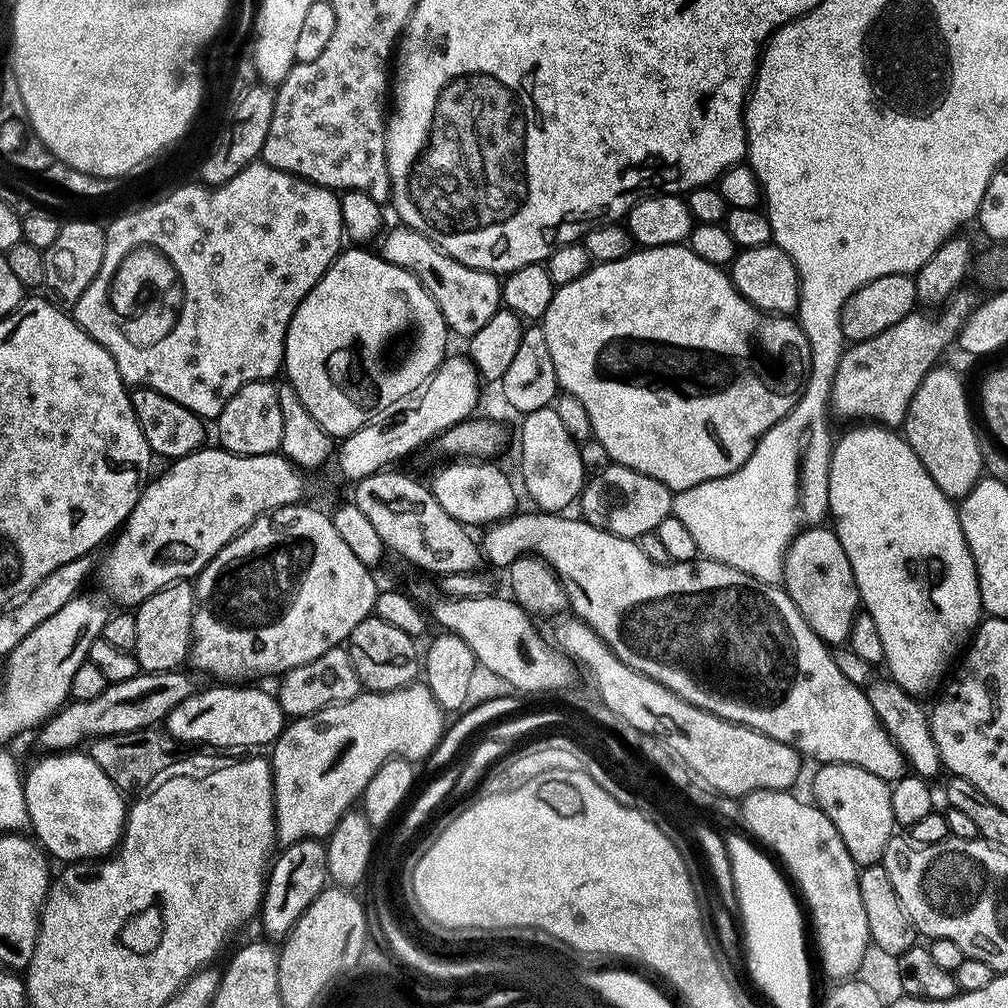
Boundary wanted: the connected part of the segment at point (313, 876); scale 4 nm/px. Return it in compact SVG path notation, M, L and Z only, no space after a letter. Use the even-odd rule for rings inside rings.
M296 840L287 845L275 857L266 877L262 920L264 932L269 941L284 942L303 918L314 901L322 895L330 884L328 874L328 845L322 840ZM272 939L272 940L271 940Z

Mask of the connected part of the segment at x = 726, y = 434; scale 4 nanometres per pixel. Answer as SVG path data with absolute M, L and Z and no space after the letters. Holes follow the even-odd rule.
M677 246L677 247L674 247L674 248L645 248L645 249L643 249L643 250L636 250L636 251L633 251L633 253L632 253L632 255L631 255L631 257L630 257L630 263L629 263L629 264L627 264L627 263L625 263L625 262L610 262L610 263L609 263L609 264L596 264L596 265L595 265L595 266L592 266L592 267L591 267L591 268L590 268L590 269L588 269L588 272L587 272L587 273L585 273L585 275L584 275L584 276L582 276L582 277L580 277L580 278L578 278L578 280L577 280L577 281L574 281L574 282L570 282L570 284L569 284L569 285L566 285L566 286L564 286L564 287L557 287L557 290L556 290L556 297L555 297L555 298L554 298L554 302L550 302L550 310L546 310L546 314L545 314L545 315L544 315L544 319L543 319L543 321L542 321L542 327L543 327L543 330L544 330L544 333L545 333L545 334L546 334L546 343L547 343L547 344L548 344L548 345L550 345L550 358L554 358L554 370L555 370L555 371L556 371L556 373L557 373L557 374L558 374L558 382L559 382L559 383L560 383L560 387L561 387L561 389L563 389L563 391L564 391L564 392L565 392L565 393L566 393L566 392L567 392L567 391L568 391L568 392L569 392L569 394L570 394L570 395L572 395L572 396L573 396L573 398L574 398L574 399L576 399L576 400L577 400L577 402L578 402L578 403L580 403L580 404L581 404L581 406L582 406L582 407L584 407L584 412L585 412L585 414L586 414L586 415L588 415L588 420L589 420L589 422L590 422L590 423L592 423L592 432L591 432L591 435L592 435L592 436L593 436L593 437L594 437L594 438L595 438L595 440L597 440L597 441L598 441L598 442L602 442L602 446L606 446L606 454L610 454L610 458L611 458L611 459L612 459L612 462L613 462L613 465L620 465L620 466L622 466L622 467L628 467L628 468L629 468L629 469L630 469L630 470L634 470L634 471L636 471L636 472L641 472L641 473L642 473L642 474L644 474L644 475L648 475L648 476L649 476L649 477L650 477L650 478L652 478L652 479L657 479L657 480L658 480L658 482L662 482L662 483L664 483L664 484L665 484L665 486L666 486L666 487L668 487L668 488L669 488L669 490L670 490L670 491L672 491L672 492L673 492L673 493L674 493L674 494L675 494L675 493L678 493L678 492L685 492L685 491L686 491L686 490L694 490L694 489L695 489L695 488L697 488L697 487L698 487L698 486L702 486L702 485L703 485L703 484L705 484L705 483L706 483L706 482L714 482L714 481L715 481L715 480L721 480L721 479L722 479L722 478L726 478L726 477L727 477L727 476L732 476L732 475L734 475L734 473L736 473L736 472L737 472L737 471L738 471L738 470L742 470L742 466L746 466L746 462L750 462L750 458L751 458L751 457L752 457L752 455L753 455L753 454L754 454L754 450L755 450L755 449L756 449L756 447L757 447L757 446L758 446L758 445L759 445L759 444L760 444L760 439L762 439L762 437L764 437L764 435L766 435L766 434L767 434L767 432L769 432L769 431L770 431L770 430L774 430L774 426L778 426L778 422L782 422L782 421L783 421L783 420L785 420L785 418L787 418L787 417L788 417L788 416L789 416L789 414L791 414L791 413L792 413L792 412L793 412L793 410L794 410L794 409L795 409L795 408L796 408L796 403L798 403L798 402L799 402L799 401L800 401L800 397L801 397L801 396L803 396L803 394L804 394L804 389L805 389L805 384L806 384L806 381L807 381L807 379L808 379L808 377L809 377L809 375L810 375L810 365L811 365L811 363L812 363L812 347L810 347L810 345L808 345L808 339L807 339L807 338L806 338L806 334L805 334L805 333L804 333L804 330L803 330L803 328L801 328L801 327L800 327L800 325L799 325L799 323L797 323L797 321L796 321L796 320L795 320L795 319L792 319L792 318L768 318L768 319L765 319L765 320L768 320L768 321L766 321L766 322L765 322L765 324L764 324L764 325L762 325L762 326L761 326L761 328L760 328L760 319L762 319L762 313L761 313L761 311L760 311L760 309L759 309L759 308L755 308L755 306L753 306L753 305L752 305L752 303L750 303L750 302L749 302L749 300L748 300L748 299L747 299L747 298L745 298L745 297L744 297L744 296L743 296L743 294L742 294L742 293L741 293L741 292L740 292L740 291L739 291L739 290L738 290L738 289L737 289L737 288L736 288L736 287L735 287L735 286L734 286L734 282L733 282L733 281L732 281L732 277L731 277L731 275L729 275L729 273L728 273L728 272L727 272L727 271L725 271L725 269L723 269L723 268L716 268L716 267L714 267L714 265L712 265L712 264L711 264L711 263L710 263L710 262L706 262L706 261L705 261L705 260L703 260L703 259L702 259L702 258L698 258L698 254L694 254L694 253L693 253L693 252L692 252L692 249L691 249L691 247L688 247L688 246ZM759 328L760 328L760 352L761 352L761 354L762 354L762 355L764 355L764 356L765 356L765 358L766 358L766 359L768 359L768 360L769 360L769 362L770 362L770 363L772 363L772 364L773 364L773 366L774 366L774 367L776 367L776 376L772 376L772 372L771 372L771 370L770 370L770 369L768 369L768 368L767 368L767 366L766 366L766 365L764 365L764 364L763 364L763 362L762 362L762 361L760 361L760 360L759 360L759 358L758 358L758 357L756 357L756 344L755 344L755 342L754 342L754 341L752 341L752 339L754 339L754 338L755 338L755 336L756 336L756 331L758 331L758 330L759 330Z

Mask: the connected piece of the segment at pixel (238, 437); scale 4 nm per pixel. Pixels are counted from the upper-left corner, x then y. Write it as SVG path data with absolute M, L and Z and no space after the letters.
M259 380L250 386L246 386L242 390L238 390L238 394L234 394L234 398L230 398L226 410L222 410L218 421L218 427L220 427L220 440L218 440L218 444L225 452L229 452L235 456L277 455L282 446L282 429L286 427L286 422L282 422L280 388L277 387L275 383Z

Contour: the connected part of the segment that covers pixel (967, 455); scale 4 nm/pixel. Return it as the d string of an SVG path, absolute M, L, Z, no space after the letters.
M929 374L922 382L914 402L910 402L908 417L902 429L908 445L918 454L922 466L934 478L937 486L953 501L963 501L969 496L986 472L986 448L980 445L980 436L976 433L976 424L972 421L972 408L968 405L968 392L964 389L964 380L960 376L936 376Z

